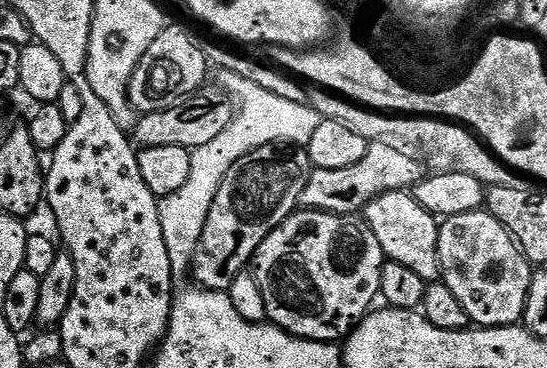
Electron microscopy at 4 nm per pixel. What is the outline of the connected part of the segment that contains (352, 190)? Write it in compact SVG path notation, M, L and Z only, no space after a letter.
M375 141L368 146L365 157L361 157L357 165L348 165L345 169L314 168L299 202L309 211L359 215L371 199L376 199L386 191L406 191L414 188L424 175L425 168L422 163L413 161L413 157L405 157L405 153L397 153L393 145Z

